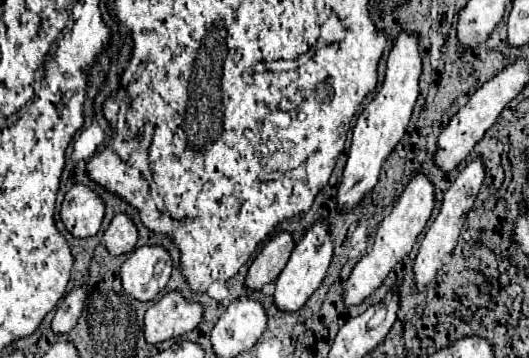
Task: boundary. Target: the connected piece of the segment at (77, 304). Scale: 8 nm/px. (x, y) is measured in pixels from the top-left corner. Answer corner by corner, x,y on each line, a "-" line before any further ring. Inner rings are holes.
75,286
75,288
61,300
61,304
59,304
57,312
55,312
55,318
53,318
53,322
51,322
53,332
65,334
65,332
69,332
69,330
77,324
77,320
79,320
79,316
81,316
81,310
83,310
83,306
85,306
85,296
87,296
85,290
87,290
85,286

